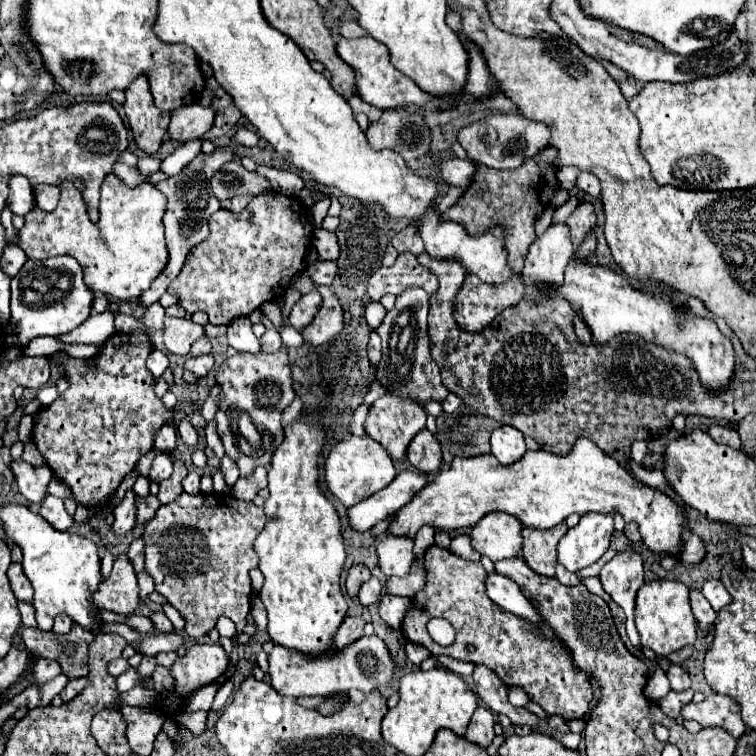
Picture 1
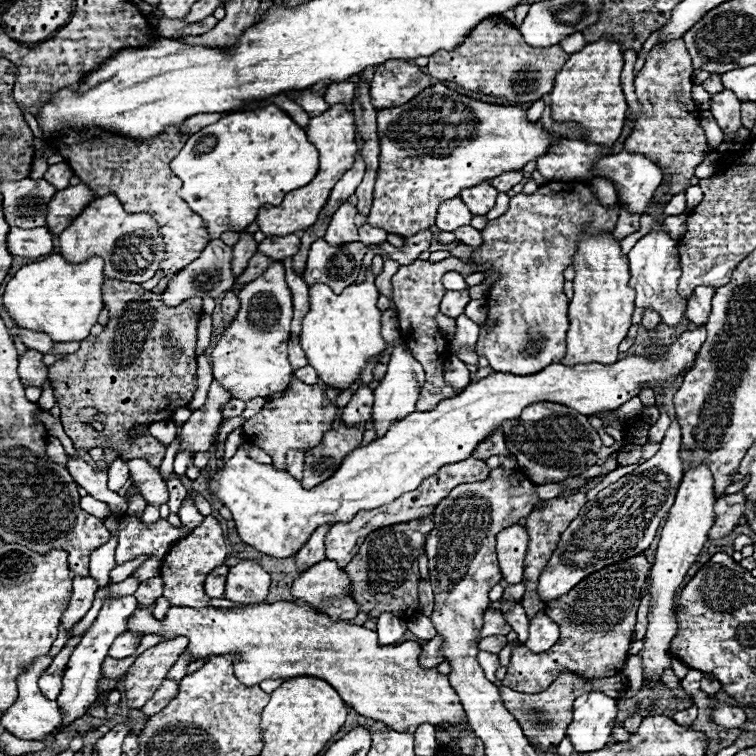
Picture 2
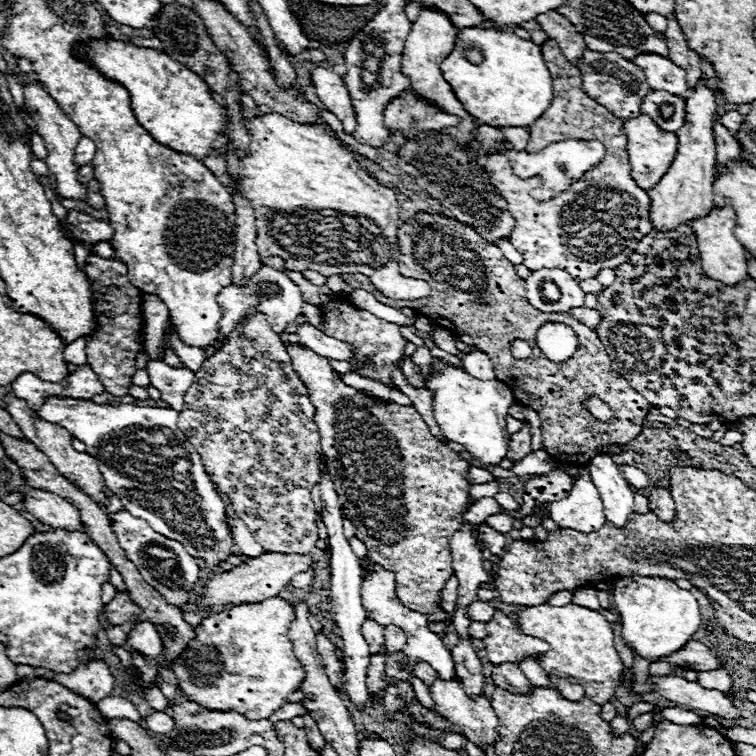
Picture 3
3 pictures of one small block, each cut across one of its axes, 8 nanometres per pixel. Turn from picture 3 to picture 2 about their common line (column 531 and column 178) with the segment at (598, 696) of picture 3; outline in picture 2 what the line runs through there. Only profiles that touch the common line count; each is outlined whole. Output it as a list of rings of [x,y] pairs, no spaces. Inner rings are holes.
[[[294,602],[252,604],[232,610],[172,606],[164,620],[156,620],[150,608],[138,608],[128,620],[128,630],[138,634],[138,638],[144,634],[160,634],[164,638],[186,636],[190,640],[186,652],[192,660],[238,652],[242,660],[236,662],[236,678],[248,686],[268,678],[314,676],[326,680],[358,714],[380,720],[392,730],[414,734],[420,724],[442,728],[466,726],[466,714],[448,684],[448,676],[436,668],[418,666],[422,652],[418,642],[408,640],[380,646],[374,630],[348,624],[346,620],[332,622],[314,608],[296,606]]]

